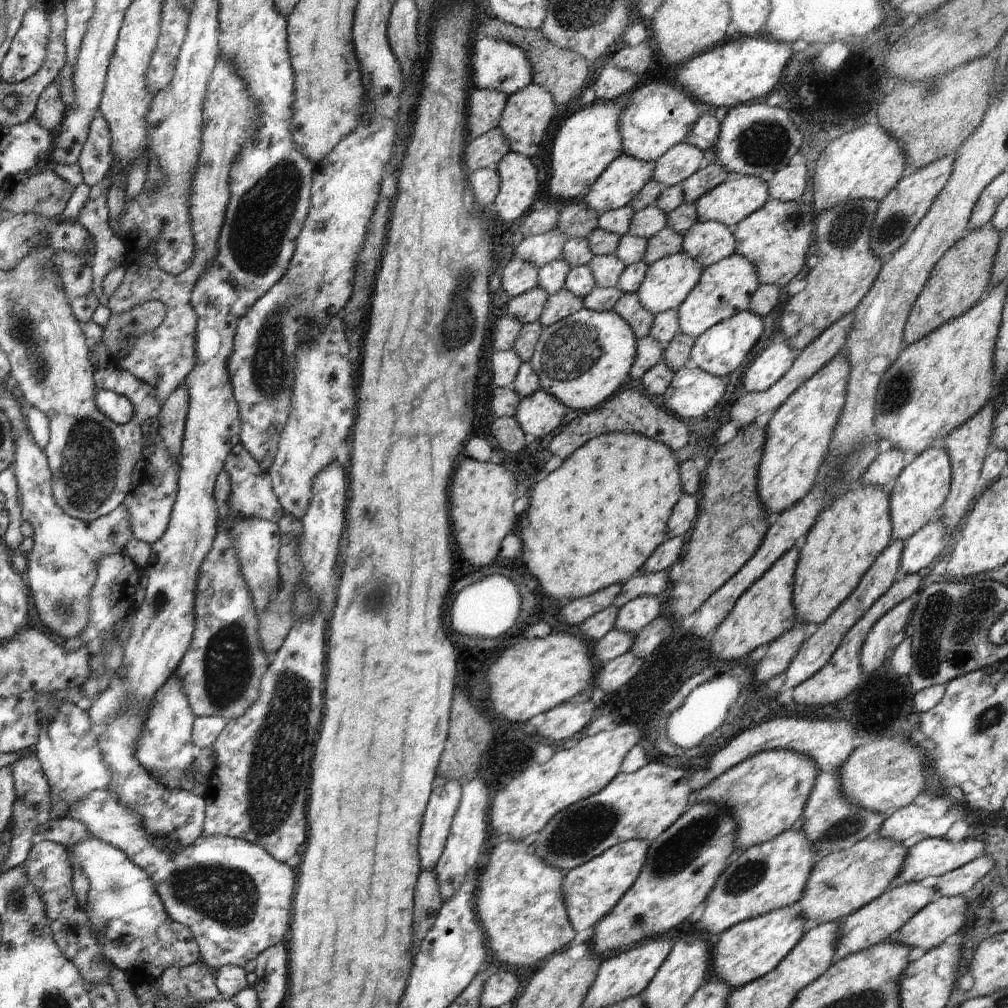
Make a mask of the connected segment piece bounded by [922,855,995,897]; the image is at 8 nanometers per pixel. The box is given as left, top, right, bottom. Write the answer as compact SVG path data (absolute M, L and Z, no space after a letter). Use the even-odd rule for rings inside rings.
M984 855L942 876L926 877L922 883L935 888L942 897L960 896L966 894L980 878L984 878L994 865L991 856Z

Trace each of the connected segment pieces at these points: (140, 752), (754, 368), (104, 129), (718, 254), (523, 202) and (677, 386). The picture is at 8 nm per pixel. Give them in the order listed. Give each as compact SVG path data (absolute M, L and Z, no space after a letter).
M175 672L156 690L147 708L142 730L137 738L135 757L138 762L161 784L169 789L180 789L204 795L207 786L199 785L186 771L194 764L197 748L193 745L191 736L195 716L191 711L183 682Z
M786 342L776 344L775 346L770 345L762 351L760 356L752 362L752 366L746 370L742 380L746 392L764 392L771 386L774 386L788 372L788 369L798 357L799 352L796 349L790 348Z
M96 114L76 162L82 170L83 183L89 187L97 185L112 168L111 142L108 123L101 114Z
M697 222L682 235L681 251L704 269L735 253L732 228L721 222Z
M508 151L501 159L500 162L493 166L494 170L500 177L499 193L495 196L494 206L500 218L504 218L506 222L512 222L526 217L526 214L531 210L530 207L534 204L536 196L541 192L541 186L536 179L538 174L537 168L530 161L530 157Z
M696 366L675 371L664 398L664 407L680 418L698 418L712 410L726 392L727 378L715 377Z

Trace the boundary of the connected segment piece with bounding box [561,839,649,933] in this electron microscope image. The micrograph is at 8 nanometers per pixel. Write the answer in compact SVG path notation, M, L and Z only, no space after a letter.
M640 839L621 842L592 860L574 867L563 876L561 893L563 894L568 920L576 933L594 926L628 892L647 859L648 844L649 842Z

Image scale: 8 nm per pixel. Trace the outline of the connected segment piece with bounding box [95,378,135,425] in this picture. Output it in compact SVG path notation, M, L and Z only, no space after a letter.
M97 378L97 381L96 406L106 417L112 419L112 422L119 425L129 423L135 417L135 408L132 406L130 400L121 394L107 391L101 387L99 378Z

